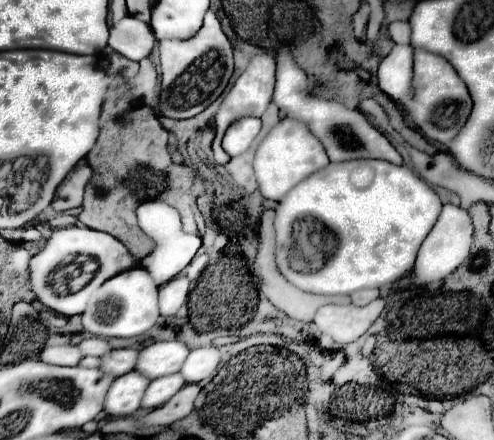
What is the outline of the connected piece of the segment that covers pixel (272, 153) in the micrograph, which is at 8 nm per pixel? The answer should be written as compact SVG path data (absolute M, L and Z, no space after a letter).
M282 117L270 133L260 141L256 155L254 155L254 171L258 179L258 189L266 199L280 201L300 179L306 179L312 175L312 171L318 171L320 167L328 165L328 155L324 145L310 133L310 129L296 119Z

